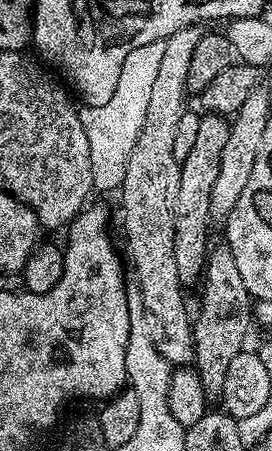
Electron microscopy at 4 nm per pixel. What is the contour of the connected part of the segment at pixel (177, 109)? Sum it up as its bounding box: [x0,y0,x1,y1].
[118,26,201,366]

